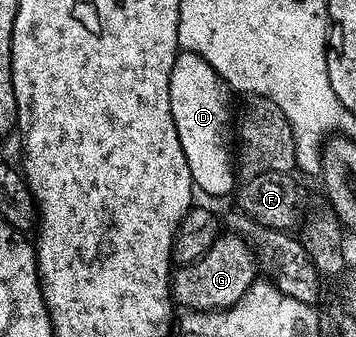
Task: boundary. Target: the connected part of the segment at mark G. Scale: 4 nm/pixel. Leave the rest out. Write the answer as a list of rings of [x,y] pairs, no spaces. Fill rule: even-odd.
[[[221,235],[199,261],[184,263],[173,272],[170,288],[172,300],[177,306],[185,305],[188,311],[228,309],[252,285],[258,277],[258,262],[251,245],[239,235]]]

